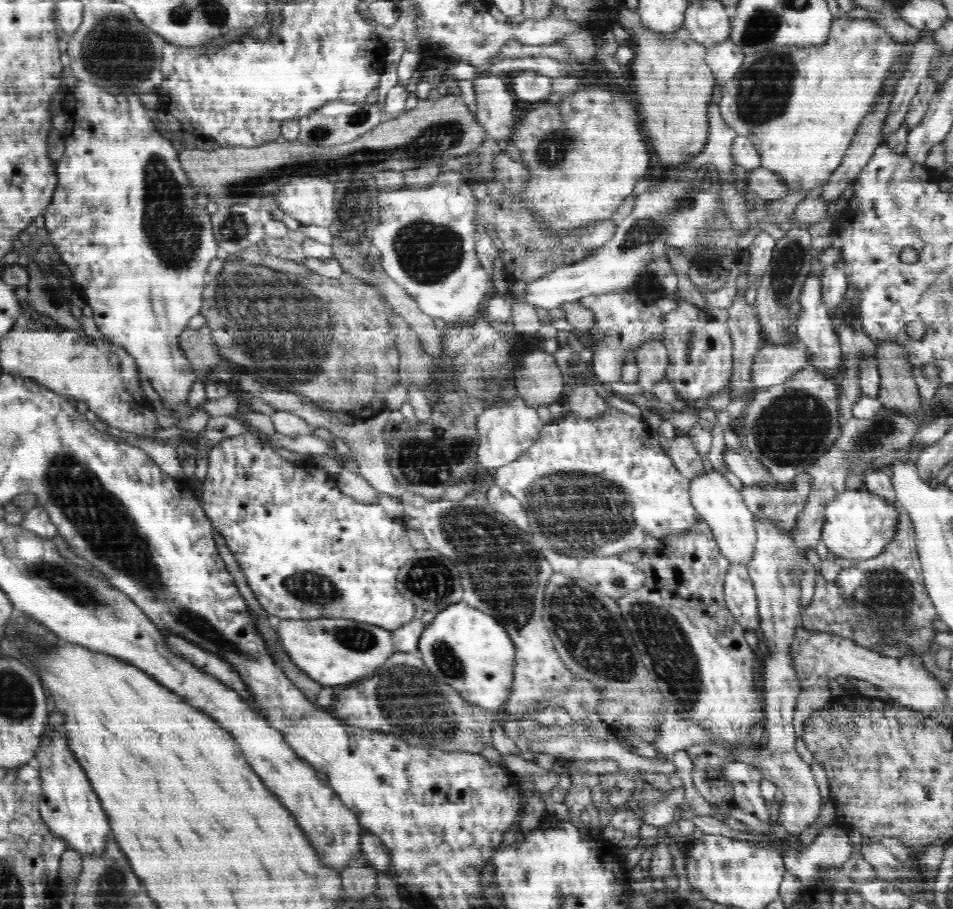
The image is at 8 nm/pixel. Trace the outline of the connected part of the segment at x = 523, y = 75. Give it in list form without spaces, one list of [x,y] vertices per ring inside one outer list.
[[[520,72],[512,80],[513,94],[520,101],[543,101],[553,93],[553,80],[536,72]]]

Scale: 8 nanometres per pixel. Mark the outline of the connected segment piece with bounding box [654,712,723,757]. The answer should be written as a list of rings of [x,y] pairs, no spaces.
[[[674,712],[665,714],[654,745],[658,753],[671,757],[678,750],[685,750],[689,746],[699,745],[706,741],[723,743],[721,740],[711,738],[711,734],[705,732],[695,722],[682,719],[678,713]]]

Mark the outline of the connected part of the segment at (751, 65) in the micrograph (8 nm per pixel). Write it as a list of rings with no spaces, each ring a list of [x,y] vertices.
[[[841,13],[841,16],[838,16],[838,18],[832,22],[830,38],[828,38],[826,46],[806,49],[795,48],[794,46],[792,46],[792,48],[790,48],[790,46],[782,46],[745,55],[740,71],[734,78],[724,82],[722,85],[723,93],[721,101],[719,102],[722,118],[728,123],[730,128],[733,128],[737,136],[747,137],[753,143],[757,153],[760,154],[760,166],[776,173],[776,176],[784,181],[784,185],[786,185],[788,189],[791,191],[810,191],[813,188],[824,186],[824,183],[828,182],[832,171],[840,166],[840,162],[842,162],[842,158],[846,155],[863,118],[866,117],[872,109],[875,109],[875,102],[879,100],[879,94],[883,92],[884,82],[888,82],[888,78],[892,78],[892,70],[894,69],[901,70],[901,74],[906,72],[908,62],[911,61],[911,52],[914,49],[914,44],[911,42],[894,42],[885,30],[877,26],[877,24],[872,24],[871,20],[855,20]]]

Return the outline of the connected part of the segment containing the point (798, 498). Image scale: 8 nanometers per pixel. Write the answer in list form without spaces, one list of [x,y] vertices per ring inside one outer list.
[[[800,476],[793,491],[744,485],[741,496],[748,509],[757,518],[768,518],[786,532],[797,524],[796,518],[808,503],[813,480],[810,476]]]

